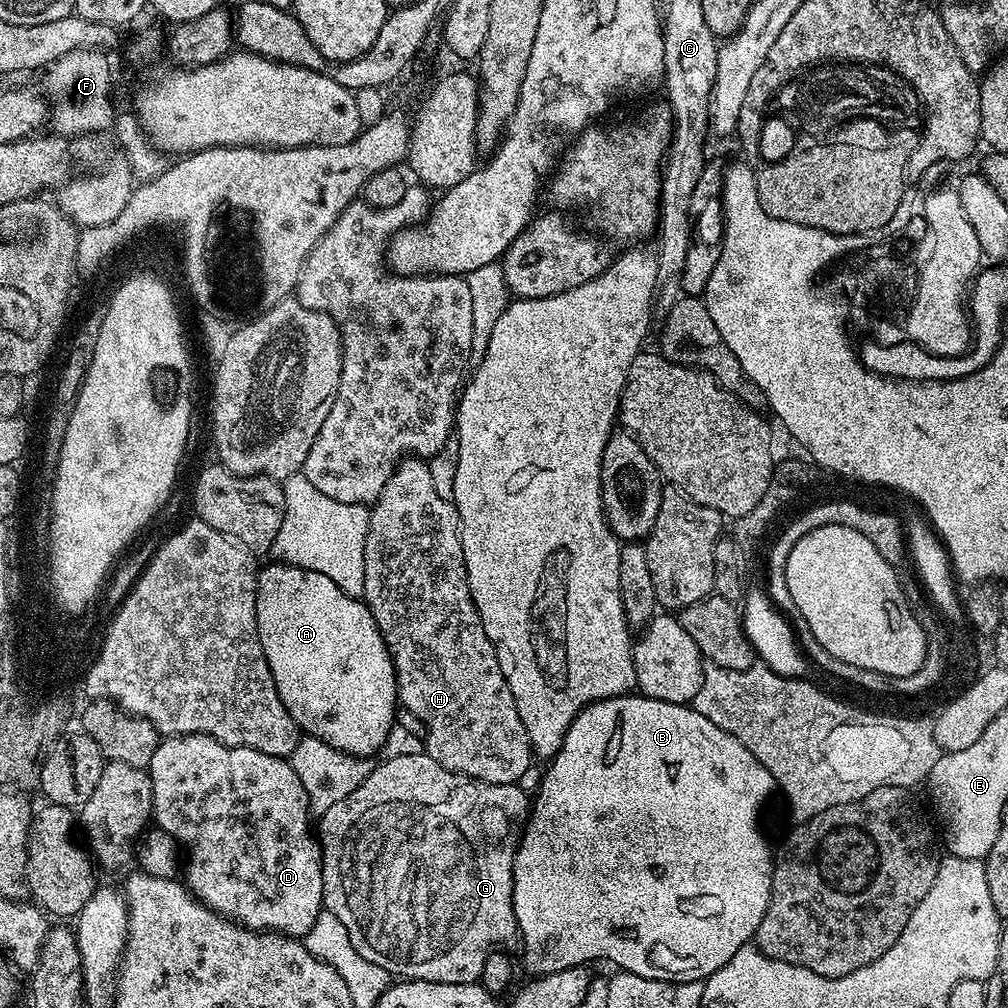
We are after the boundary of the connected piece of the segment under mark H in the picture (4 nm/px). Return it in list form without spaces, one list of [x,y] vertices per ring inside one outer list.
[[[405,458],[396,465],[396,470],[382,486],[382,494],[378,494],[376,503],[371,505],[368,513],[368,533],[366,534],[366,582],[364,583],[363,601],[368,605],[370,614],[382,634],[384,644],[392,656],[392,666],[396,671],[396,695],[401,709],[404,708],[416,720],[424,723],[422,739],[426,754],[451,772],[469,776],[491,784],[514,784],[523,781],[528,767],[534,761],[534,753],[530,746],[530,738],[526,738],[526,726],[522,726],[522,718],[518,718],[518,706],[514,706],[514,694],[510,694],[510,686],[506,686],[506,678],[502,674],[502,666],[498,662],[498,654],[494,646],[486,638],[486,630],[480,621],[478,610],[474,606],[474,598],[470,594],[470,586],[466,578],[466,566],[460,541],[460,519],[456,513],[456,505],[451,500],[442,498],[438,490],[434,490],[434,478],[431,467],[423,459]]]

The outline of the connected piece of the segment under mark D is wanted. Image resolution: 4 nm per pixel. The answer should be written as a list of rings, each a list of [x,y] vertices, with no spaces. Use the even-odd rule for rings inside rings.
[[[190,734],[189,736],[169,736],[161,739],[160,745],[154,750],[154,758],[150,758],[146,769],[154,798],[152,799],[152,820],[155,827],[166,830],[176,840],[177,844],[186,849],[186,872],[188,880],[186,887],[197,900],[208,908],[213,908],[220,916],[262,932],[278,932],[281,936],[294,936],[302,938],[307,934],[318,914],[324,908],[324,891],[322,890],[322,858],[320,857],[320,841],[314,835],[314,828],[308,825],[310,809],[306,798],[306,786],[298,774],[294,774],[291,763],[283,756],[262,754],[262,750],[249,748],[231,748],[209,736]]]

